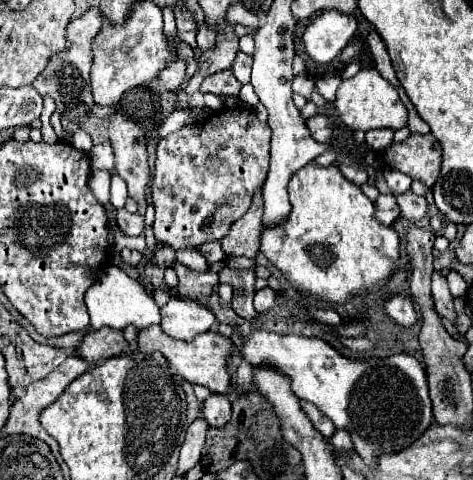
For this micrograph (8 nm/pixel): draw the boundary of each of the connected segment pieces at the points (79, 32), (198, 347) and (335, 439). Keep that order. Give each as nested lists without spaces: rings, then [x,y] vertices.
[[[94,9],[72,19],[66,29],[66,47],[58,51],[56,55],[52,55],[48,61],[50,65],[46,65],[46,69],[36,77],[36,91],[42,97],[52,97],[58,113],[72,121],[88,117],[90,111],[96,109],[92,87],[90,87],[90,71],[94,63],[92,41],[100,29],[102,29],[102,17]]]
[[[148,327],[138,331],[138,347],[142,353],[162,353],[168,363],[190,383],[198,383],[208,387],[214,393],[230,393],[230,373],[228,373],[228,363],[232,361],[234,355],[234,343],[228,337],[222,337],[220,333],[202,333],[192,341],[180,341],[162,331],[162,327]]]
[[[336,431],[334,435],[332,435],[332,439],[330,439],[330,443],[332,443],[332,447],[336,453],[350,453],[353,448],[352,441],[350,440],[349,433],[346,431]]]

